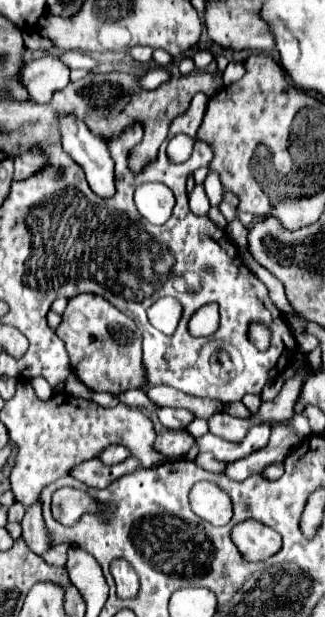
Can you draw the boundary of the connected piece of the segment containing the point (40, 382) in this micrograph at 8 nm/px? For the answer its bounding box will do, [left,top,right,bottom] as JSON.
[29,377,52,400]

